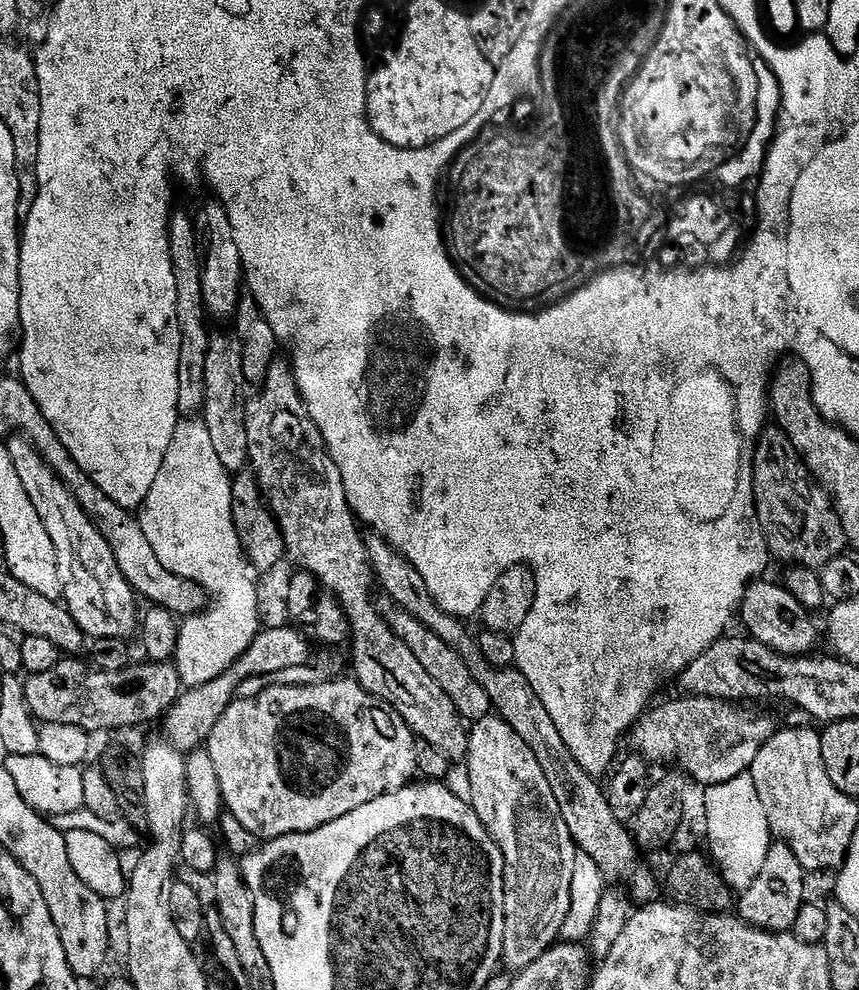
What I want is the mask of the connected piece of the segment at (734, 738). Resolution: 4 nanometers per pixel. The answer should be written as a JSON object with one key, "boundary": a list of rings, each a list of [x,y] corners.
{"boundary":[[[690,695],[680,699],[684,700],[672,700],[661,708],[649,707],[631,730],[631,751],[643,756],[652,766],[679,766],[703,786],[730,782],[730,778],[749,771],[754,758],[758,758],[758,750],[778,730],[778,724],[770,717],[747,712],[744,709],[747,707],[727,700]]]}

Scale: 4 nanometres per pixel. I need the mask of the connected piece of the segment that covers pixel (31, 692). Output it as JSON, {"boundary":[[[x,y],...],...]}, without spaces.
{"boundary":[[[64,658],[46,673],[34,673],[23,681],[28,709],[37,721],[45,724],[65,724],[85,728],[89,734],[112,732],[115,728],[132,728],[135,724],[159,721],[176,704],[182,694],[180,675],[172,662],[143,662],[122,672],[104,672],[83,664],[80,658]]]}

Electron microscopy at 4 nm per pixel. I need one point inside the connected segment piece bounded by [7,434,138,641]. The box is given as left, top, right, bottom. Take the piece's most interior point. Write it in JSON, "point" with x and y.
{"point":[96,594]}

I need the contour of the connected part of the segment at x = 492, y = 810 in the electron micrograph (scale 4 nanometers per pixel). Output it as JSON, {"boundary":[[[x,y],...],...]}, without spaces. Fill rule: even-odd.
{"boundary":[[[489,714],[471,725],[467,764],[472,808],[504,855],[504,937],[500,959],[503,967],[509,968],[509,973],[519,974],[538,962],[538,958],[561,939],[566,914],[570,914],[570,886],[574,882],[578,849],[572,840],[570,826],[566,826],[566,818],[562,818],[562,810],[558,810],[554,790],[550,790],[550,782],[546,782],[546,773],[538,758],[534,758],[534,750],[514,734],[505,720]]]}

